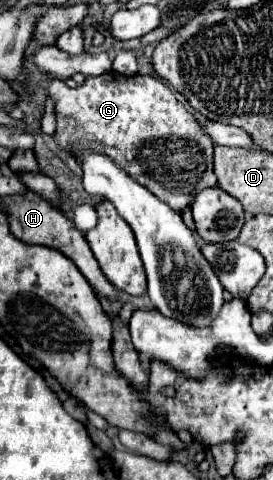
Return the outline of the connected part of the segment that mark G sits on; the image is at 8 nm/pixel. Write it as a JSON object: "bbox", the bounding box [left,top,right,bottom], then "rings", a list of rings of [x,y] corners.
{"bbox":[43,72,217,212],"rings":[[[107,72],[105,76],[87,78],[85,84],[77,88],[69,88],[61,80],[43,80],[43,88],[49,96],[55,98],[55,112],[57,112],[57,132],[55,140],[61,148],[75,152],[69,146],[69,138],[77,138],[91,148],[103,150],[111,160],[115,160],[123,170],[127,170],[139,184],[149,188],[151,192],[163,200],[175,212],[183,212],[187,206],[193,204],[195,196],[205,190],[217,186],[217,176],[213,172],[213,142],[201,130],[195,116],[175,98],[175,94],[155,76],[123,76],[117,72]]]}

